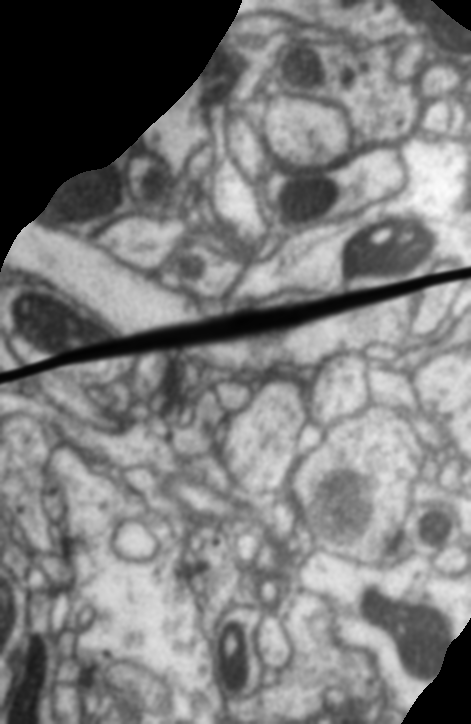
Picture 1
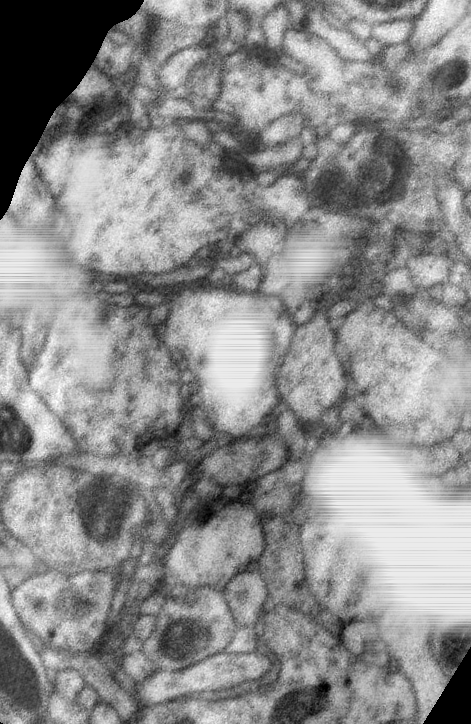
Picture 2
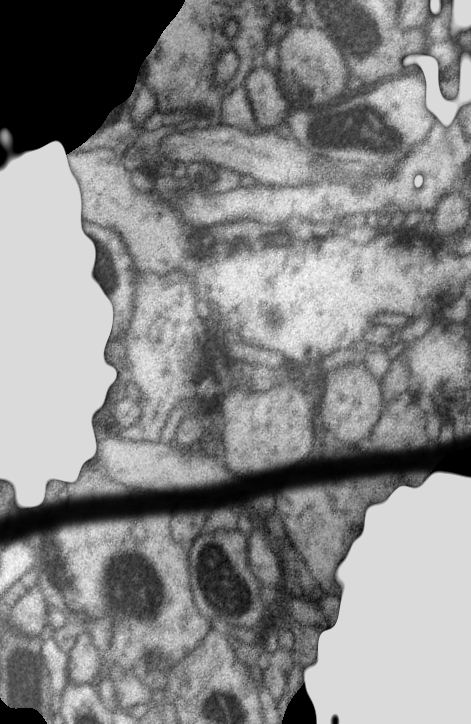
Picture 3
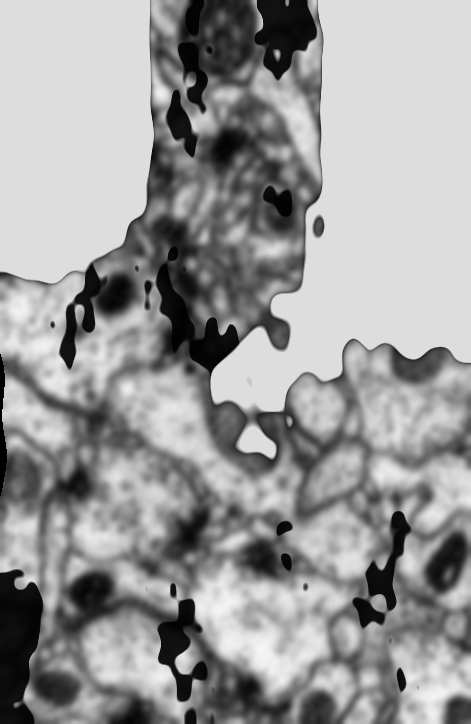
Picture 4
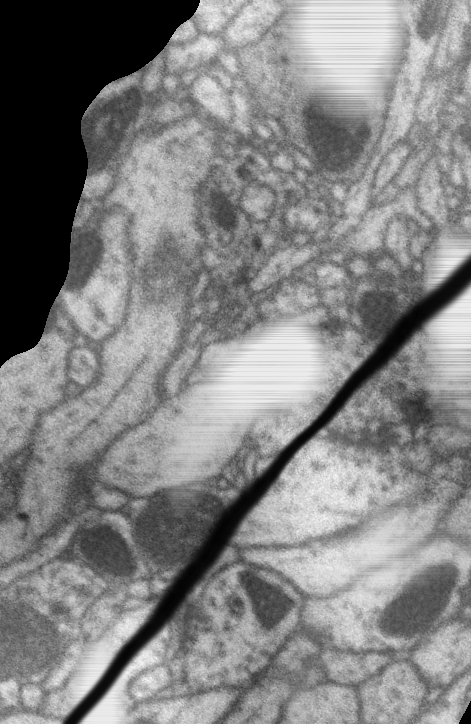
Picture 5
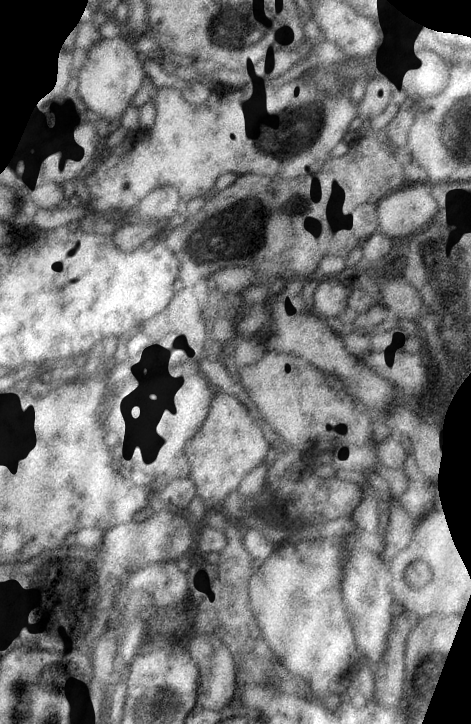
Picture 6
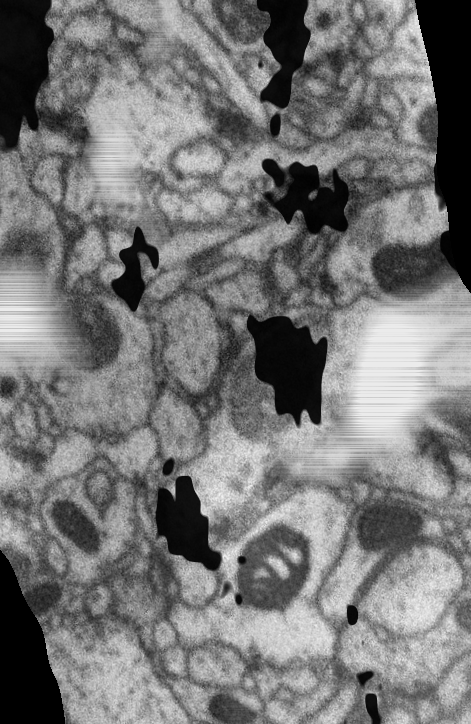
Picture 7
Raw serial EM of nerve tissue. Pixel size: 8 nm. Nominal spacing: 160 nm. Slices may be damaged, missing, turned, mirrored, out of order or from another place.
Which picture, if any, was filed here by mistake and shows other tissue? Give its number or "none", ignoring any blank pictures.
5

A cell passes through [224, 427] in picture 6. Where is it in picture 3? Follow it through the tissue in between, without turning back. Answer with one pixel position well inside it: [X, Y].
[268, 432]

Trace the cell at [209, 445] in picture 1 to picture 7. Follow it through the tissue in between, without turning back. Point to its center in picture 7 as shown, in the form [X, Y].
[247, 290]

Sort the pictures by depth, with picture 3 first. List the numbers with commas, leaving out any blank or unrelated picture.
3, 1, 7, 4, 2, 6

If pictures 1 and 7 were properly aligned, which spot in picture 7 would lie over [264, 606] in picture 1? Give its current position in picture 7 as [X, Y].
[76, 215]

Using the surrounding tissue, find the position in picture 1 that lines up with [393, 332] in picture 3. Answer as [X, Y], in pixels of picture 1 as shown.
[377, 344]

